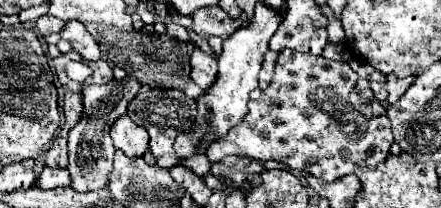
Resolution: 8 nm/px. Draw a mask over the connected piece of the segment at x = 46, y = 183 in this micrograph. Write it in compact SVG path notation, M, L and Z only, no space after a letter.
M44 167L40 179L38 179L40 189L56 189L56 187L70 187L70 173L66 169L56 169L56 167Z

